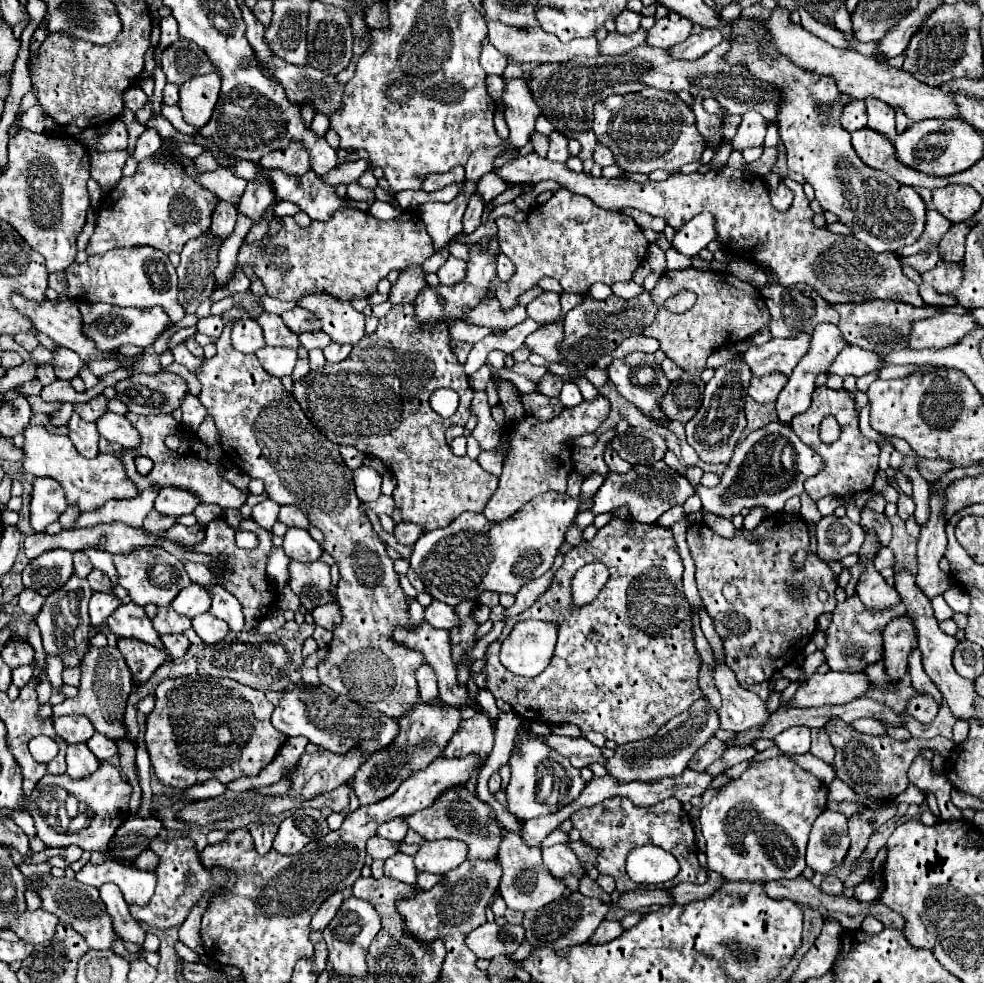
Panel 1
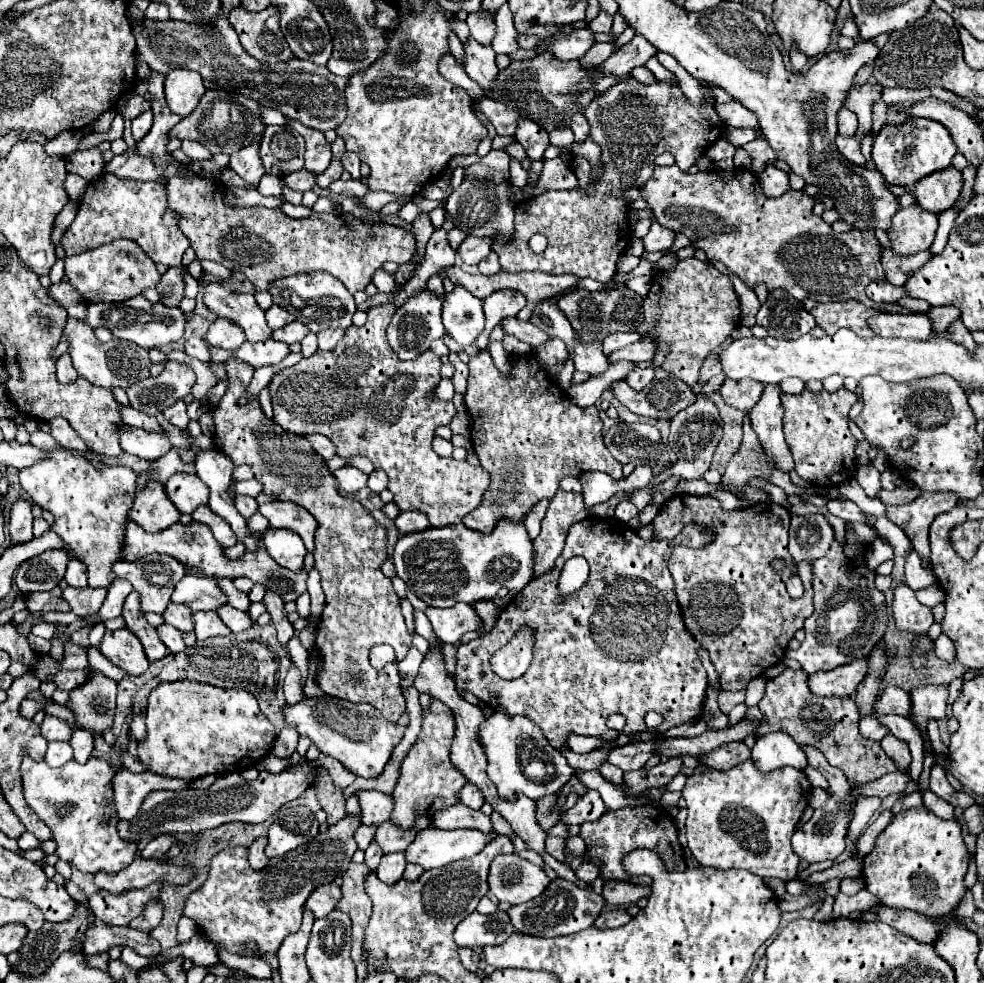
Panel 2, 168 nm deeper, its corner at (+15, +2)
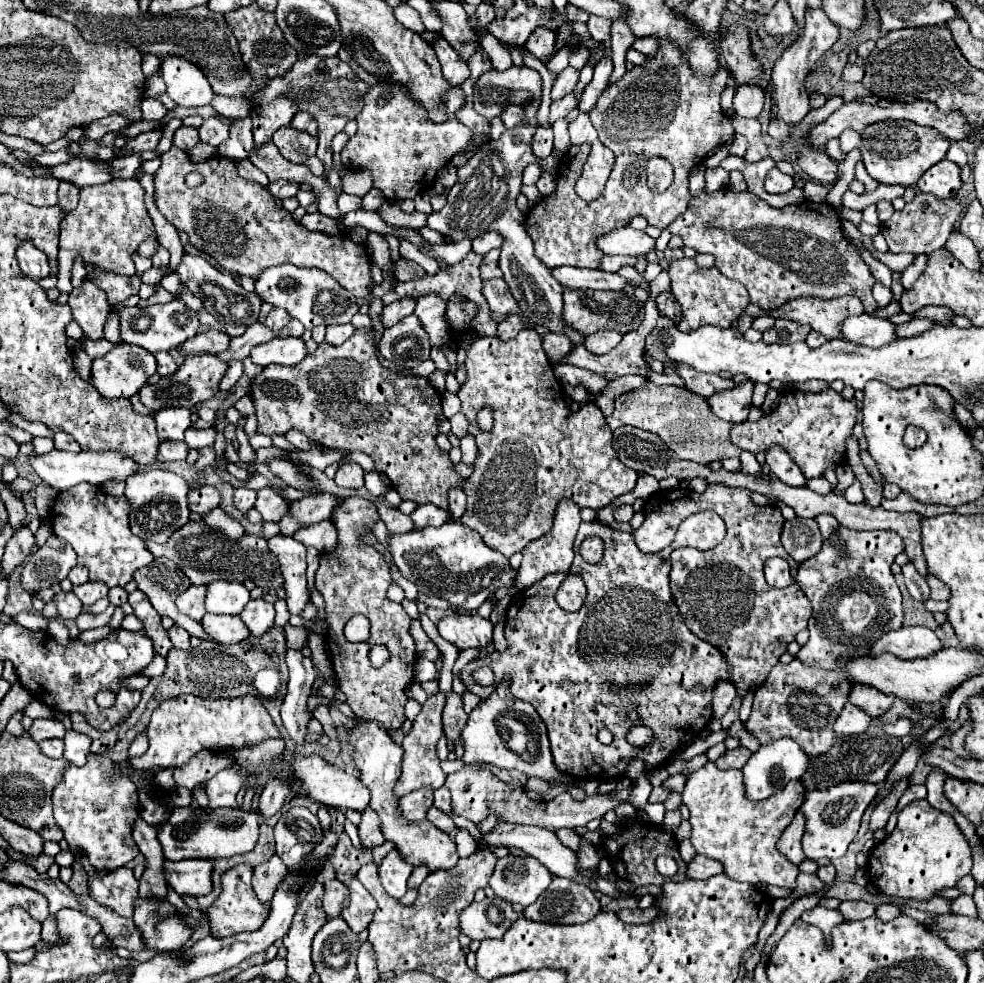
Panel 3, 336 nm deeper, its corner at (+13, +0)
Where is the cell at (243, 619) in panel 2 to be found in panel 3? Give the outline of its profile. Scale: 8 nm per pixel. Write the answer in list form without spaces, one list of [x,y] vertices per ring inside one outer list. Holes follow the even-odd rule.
[[[263,599],[249,601],[247,607],[241,611],[239,617],[243,619],[243,623],[251,631],[251,635],[253,637],[259,637],[259,635],[263,635],[265,631],[269,631],[273,627],[275,607],[273,607],[273,603],[263,601]]]

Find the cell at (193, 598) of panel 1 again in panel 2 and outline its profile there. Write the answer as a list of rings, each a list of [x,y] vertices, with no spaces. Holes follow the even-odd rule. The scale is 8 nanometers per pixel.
[[[185,575],[171,597],[175,603],[185,603],[193,611],[215,611],[227,605],[227,595],[221,591],[215,579],[199,579],[193,575]]]

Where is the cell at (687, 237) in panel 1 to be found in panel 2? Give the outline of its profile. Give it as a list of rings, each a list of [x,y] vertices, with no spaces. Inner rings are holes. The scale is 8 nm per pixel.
[[[653,221],[649,233],[643,237],[643,247],[647,253],[651,251],[665,251],[673,245],[673,239],[675,239],[675,233],[661,227],[657,221]]]

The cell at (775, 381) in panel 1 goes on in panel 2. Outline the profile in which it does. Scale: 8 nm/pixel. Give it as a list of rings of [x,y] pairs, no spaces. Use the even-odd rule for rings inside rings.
[[[725,379],[719,393],[727,405],[741,409],[741,411],[749,411],[761,399],[763,385],[757,381],[749,381],[749,379],[741,379],[741,381]]]

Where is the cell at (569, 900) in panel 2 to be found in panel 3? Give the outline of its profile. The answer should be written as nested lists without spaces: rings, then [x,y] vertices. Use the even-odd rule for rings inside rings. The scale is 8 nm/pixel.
[[[553,877],[551,885],[539,895],[533,905],[525,907],[521,915],[539,923],[575,925],[587,923],[599,911],[601,905],[589,887],[573,883],[569,879]]]

